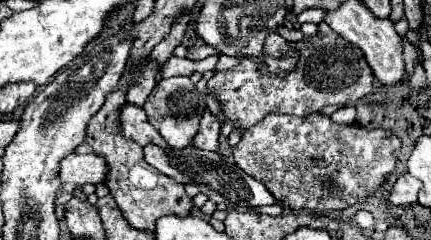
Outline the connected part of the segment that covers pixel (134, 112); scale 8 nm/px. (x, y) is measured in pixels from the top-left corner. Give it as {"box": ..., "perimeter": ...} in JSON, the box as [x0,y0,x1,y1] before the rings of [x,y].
{"box":[119,102,169,148],"perimeter":[[[125,102],[119,110],[119,122],[122,135],[126,139],[134,140],[142,147],[152,143],[161,148],[169,148],[169,144],[161,138],[161,134],[149,124],[142,107]]]}

